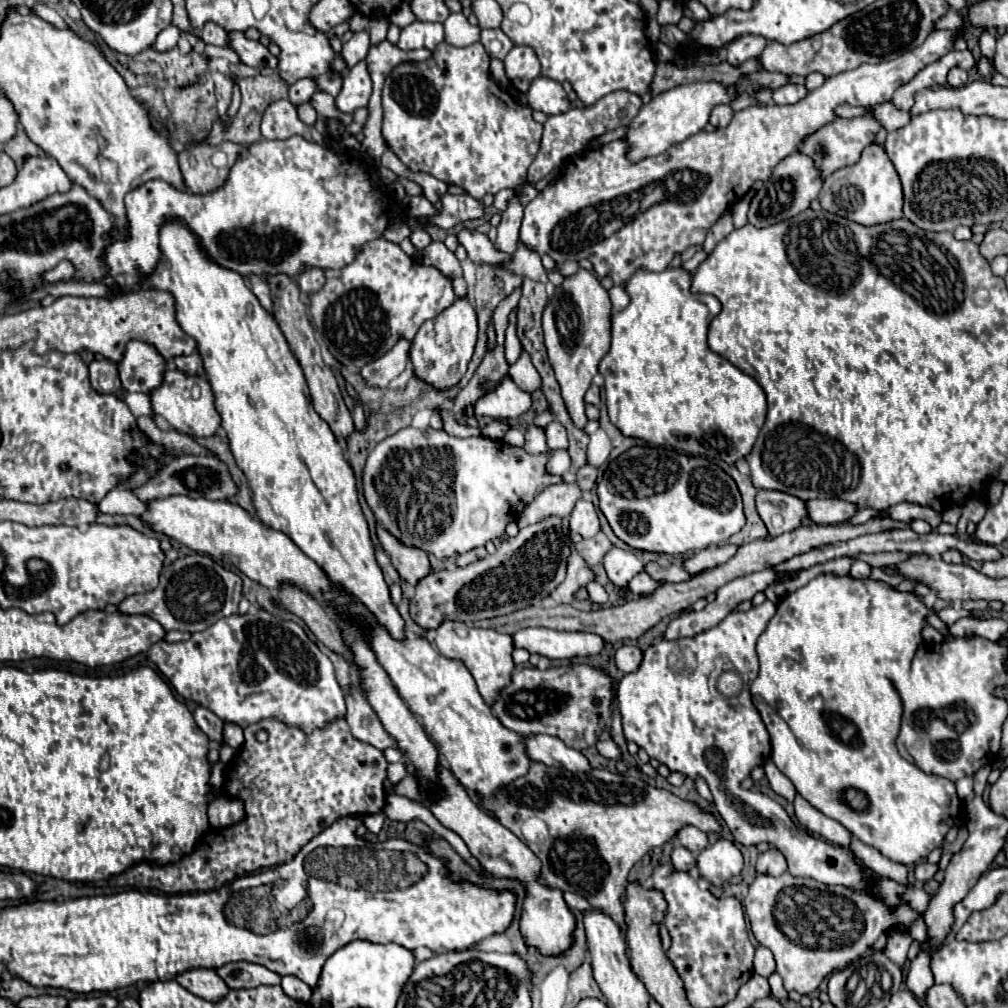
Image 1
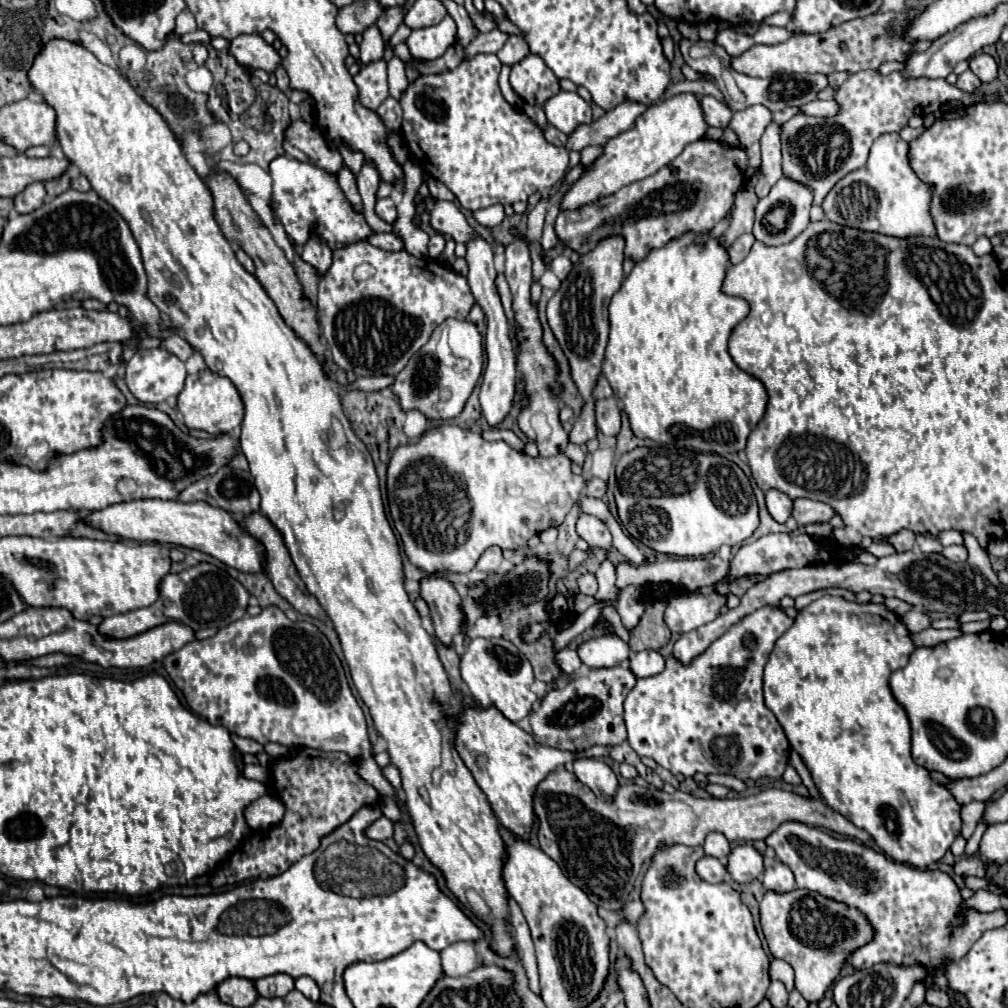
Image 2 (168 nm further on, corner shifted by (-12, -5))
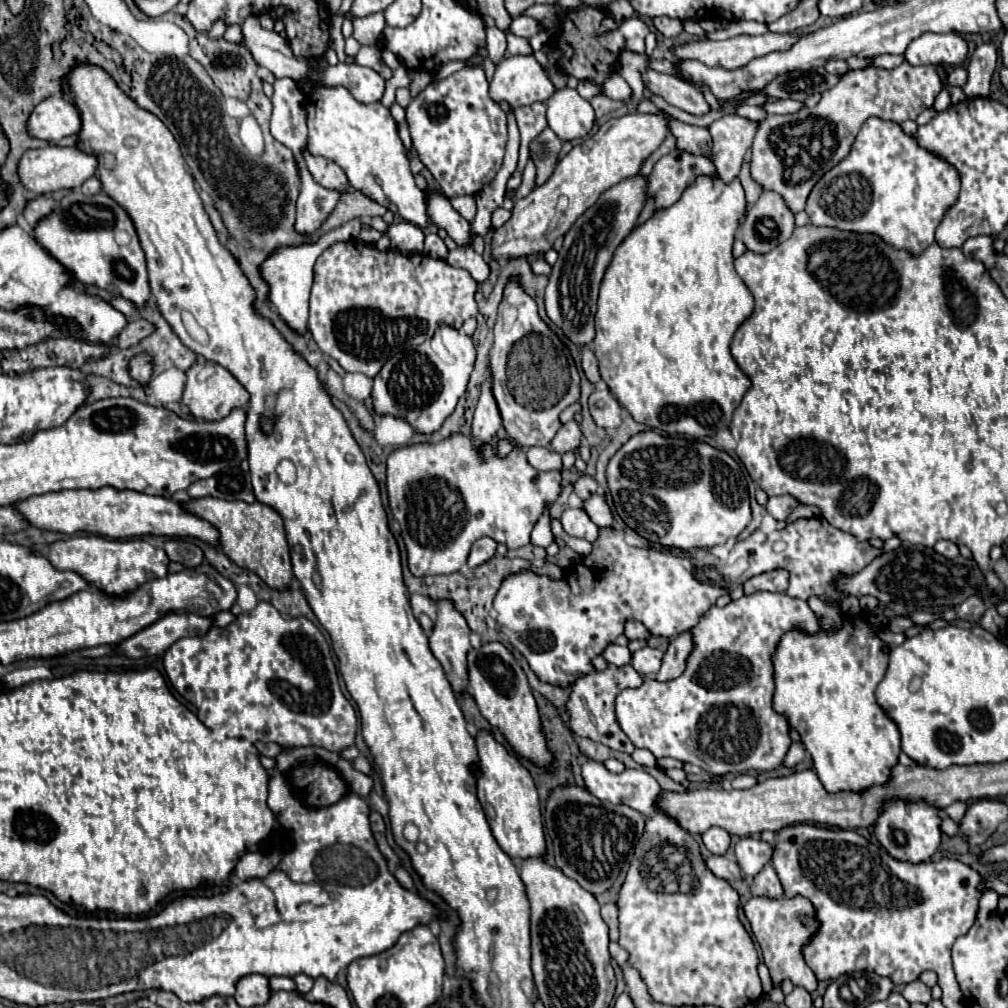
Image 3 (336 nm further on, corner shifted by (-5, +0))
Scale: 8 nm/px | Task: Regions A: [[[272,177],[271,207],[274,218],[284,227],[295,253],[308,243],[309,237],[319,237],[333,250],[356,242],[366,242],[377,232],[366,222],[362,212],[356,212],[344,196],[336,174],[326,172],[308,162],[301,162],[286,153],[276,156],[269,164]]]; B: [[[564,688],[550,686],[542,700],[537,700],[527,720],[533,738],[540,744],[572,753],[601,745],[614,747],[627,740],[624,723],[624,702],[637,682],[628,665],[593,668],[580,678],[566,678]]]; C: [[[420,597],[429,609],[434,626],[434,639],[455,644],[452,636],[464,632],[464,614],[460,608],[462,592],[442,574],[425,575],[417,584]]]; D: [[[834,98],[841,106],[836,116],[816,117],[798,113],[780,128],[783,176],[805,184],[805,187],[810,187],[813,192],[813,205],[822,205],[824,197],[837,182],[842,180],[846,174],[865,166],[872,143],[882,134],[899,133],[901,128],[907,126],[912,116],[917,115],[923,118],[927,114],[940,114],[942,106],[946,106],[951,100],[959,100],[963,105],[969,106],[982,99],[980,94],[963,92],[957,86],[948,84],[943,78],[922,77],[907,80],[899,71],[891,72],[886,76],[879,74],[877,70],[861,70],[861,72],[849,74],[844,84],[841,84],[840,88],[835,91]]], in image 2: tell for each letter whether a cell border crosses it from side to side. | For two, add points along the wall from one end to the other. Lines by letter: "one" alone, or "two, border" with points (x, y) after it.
A: one
B: one
C: one
D: one

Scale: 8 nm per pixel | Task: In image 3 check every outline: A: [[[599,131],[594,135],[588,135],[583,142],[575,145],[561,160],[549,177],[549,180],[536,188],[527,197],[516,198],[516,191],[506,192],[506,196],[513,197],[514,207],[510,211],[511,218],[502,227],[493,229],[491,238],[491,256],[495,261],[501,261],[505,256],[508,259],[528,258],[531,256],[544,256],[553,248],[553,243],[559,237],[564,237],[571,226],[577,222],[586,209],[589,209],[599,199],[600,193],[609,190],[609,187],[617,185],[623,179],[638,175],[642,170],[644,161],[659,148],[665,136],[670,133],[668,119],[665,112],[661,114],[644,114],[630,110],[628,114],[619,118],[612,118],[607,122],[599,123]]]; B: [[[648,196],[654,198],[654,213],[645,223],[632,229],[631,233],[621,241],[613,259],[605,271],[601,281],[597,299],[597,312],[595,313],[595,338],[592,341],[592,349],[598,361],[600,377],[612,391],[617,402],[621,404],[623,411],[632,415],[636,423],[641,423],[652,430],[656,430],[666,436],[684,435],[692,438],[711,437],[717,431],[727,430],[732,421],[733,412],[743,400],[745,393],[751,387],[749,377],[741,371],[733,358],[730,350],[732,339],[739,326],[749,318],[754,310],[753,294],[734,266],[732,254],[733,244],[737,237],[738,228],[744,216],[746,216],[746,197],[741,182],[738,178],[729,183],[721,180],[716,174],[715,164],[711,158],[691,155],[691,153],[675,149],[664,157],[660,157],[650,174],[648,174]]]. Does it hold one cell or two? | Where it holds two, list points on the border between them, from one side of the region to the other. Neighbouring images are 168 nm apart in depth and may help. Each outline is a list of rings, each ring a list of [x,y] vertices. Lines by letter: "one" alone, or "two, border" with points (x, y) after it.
A: one
B: two, border (715, 174), (699, 174), (680, 193), (674, 202), (669, 206), (654, 210)

